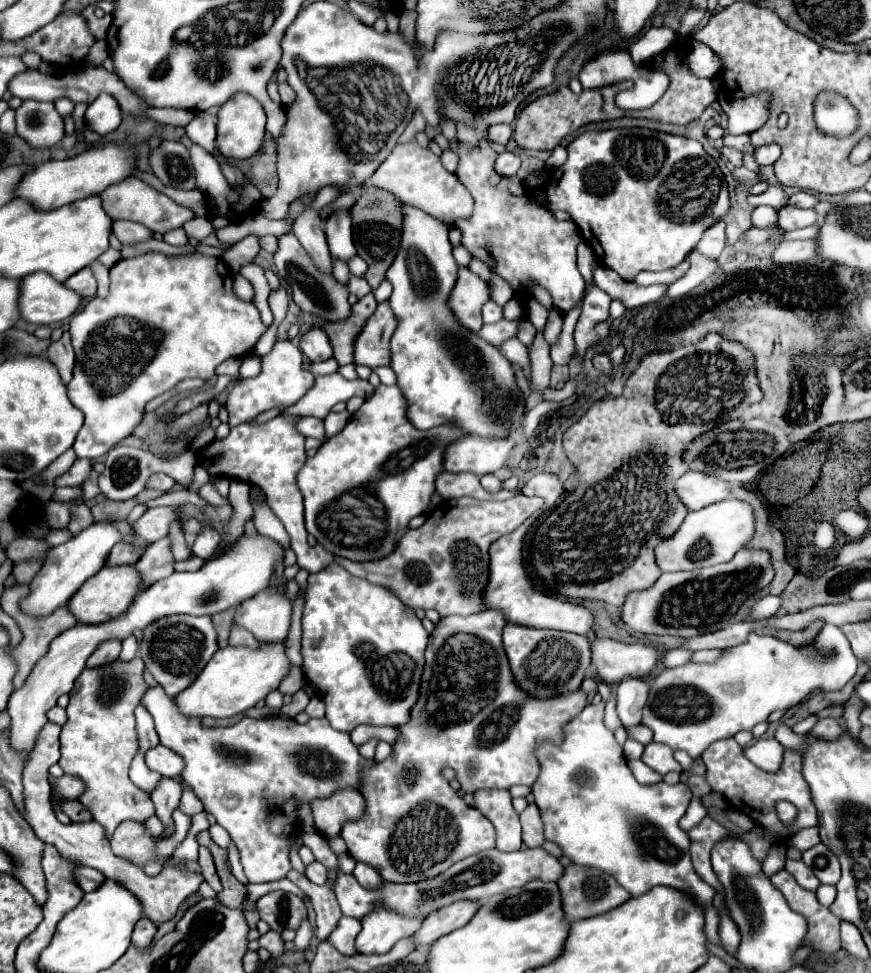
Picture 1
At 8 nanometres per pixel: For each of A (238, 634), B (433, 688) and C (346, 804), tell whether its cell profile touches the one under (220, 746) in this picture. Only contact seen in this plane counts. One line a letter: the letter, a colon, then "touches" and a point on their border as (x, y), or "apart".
A: apart
B: touches (362, 770)
C: touches (334, 791)

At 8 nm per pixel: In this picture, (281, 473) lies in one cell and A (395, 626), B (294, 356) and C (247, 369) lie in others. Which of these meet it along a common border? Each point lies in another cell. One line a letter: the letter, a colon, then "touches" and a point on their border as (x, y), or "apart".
A: touches (322, 569)
B: touches (241, 423)
C: apart

